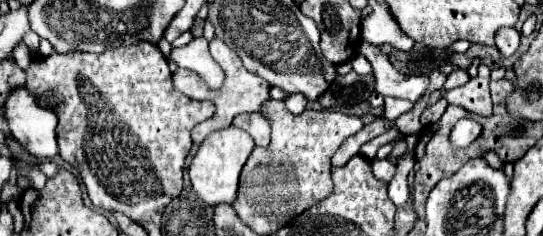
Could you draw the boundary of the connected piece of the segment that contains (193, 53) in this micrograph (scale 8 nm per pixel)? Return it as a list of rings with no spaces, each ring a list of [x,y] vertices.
[[[204,37],[192,39],[190,47],[176,49],[176,57],[170,58],[178,67],[183,67],[194,71],[200,75],[200,79],[210,87],[210,89],[220,89],[224,85],[224,71],[222,67],[212,59],[208,51],[208,41]]]

